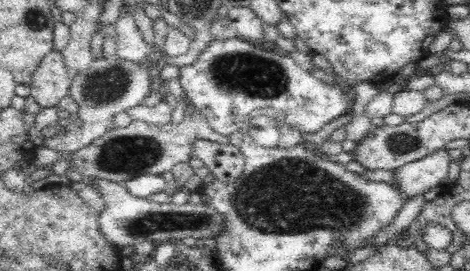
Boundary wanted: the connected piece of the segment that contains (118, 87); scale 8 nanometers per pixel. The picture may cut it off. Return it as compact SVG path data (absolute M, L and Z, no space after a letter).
M117 56L94 59L87 70L74 74L69 90L69 97L78 105L74 119L80 119L84 123L69 134L45 138L41 146L73 153L91 144L103 133L117 128L113 125L114 116L137 108L149 96L152 88L148 71L149 69L143 68L139 62L123 60Z

